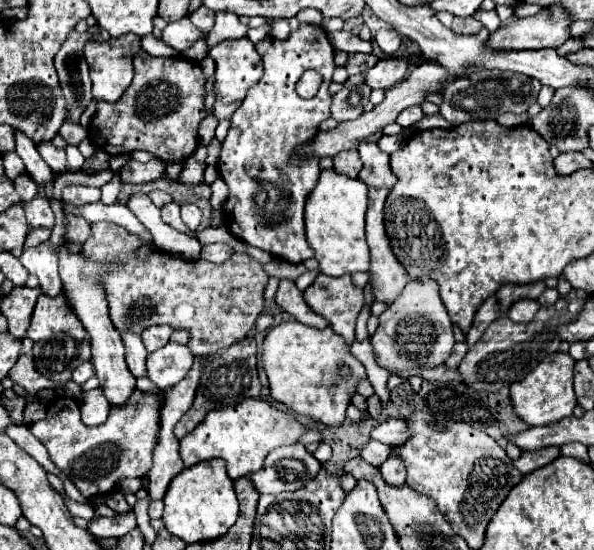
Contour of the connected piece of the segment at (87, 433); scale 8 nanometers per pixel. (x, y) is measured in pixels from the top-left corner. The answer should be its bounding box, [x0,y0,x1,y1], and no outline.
[29,390,163,498]

